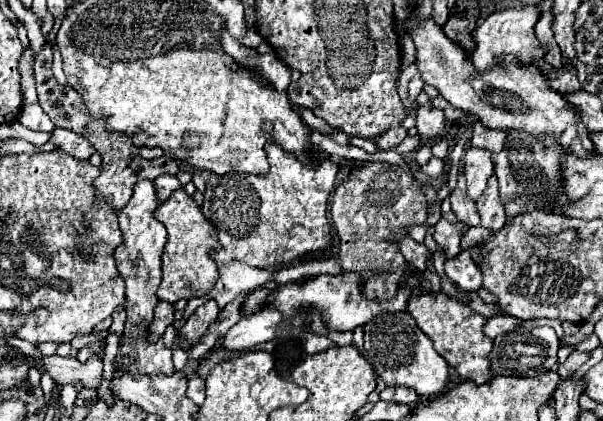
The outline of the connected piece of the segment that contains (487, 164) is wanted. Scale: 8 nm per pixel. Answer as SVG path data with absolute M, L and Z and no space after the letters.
M468 148L464 154L464 170L462 172L468 182L468 198L474 202L480 200L480 196L486 190L486 180L494 172L490 152L478 150L478 148Z

